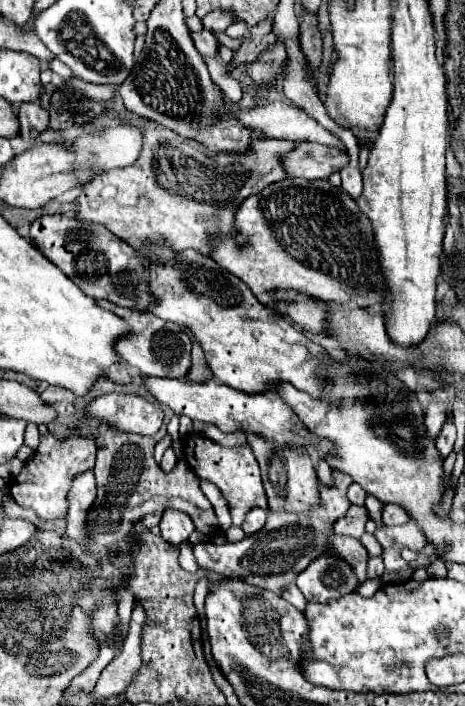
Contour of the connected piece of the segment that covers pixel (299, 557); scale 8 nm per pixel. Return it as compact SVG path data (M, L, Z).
M333 472L335 476L335 486L327 488L327 486L319 486L321 488L321 506L313 508L311 514L287 514L287 518L279 518L279 520L291 520L291 522L309 522L307 526L297 526L297 528L289 528L289 530L259 530L257 534L251 534L247 538L243 538L241 542L235 544L211 544L211 542L199 542L193 548L195 554L195 562L201 570L209 570L209 572L217 572L221 576L227 578L237 578L243 580L247 584L271 590L271 592L279 592L285 584L295 582L297 574L319 554L323 554L323 546L327 542L327 538L333 532L333 522L341 516L345 516L347 508L351 506L345 490L347 486L353 482L347 474L343 472Z

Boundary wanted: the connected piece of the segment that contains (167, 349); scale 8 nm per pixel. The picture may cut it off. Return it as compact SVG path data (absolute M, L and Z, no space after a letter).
M99 300L99 306L115 312L119 318L123 318L127 324L133 326L133 336L117 342L115 346L119 356L127 364L137 368L143 376L155 376L155 378L185 378L187 376L187 372L191 370L191 340L179 324L161 320L153 316L151 312L137 312L137 310L121 308L107 300Z

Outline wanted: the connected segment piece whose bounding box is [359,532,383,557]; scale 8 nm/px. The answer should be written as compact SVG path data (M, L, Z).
M365 532L359 539L362 545L367 549L369 556L378 556L383 552L382 546L377 542L374 535Z

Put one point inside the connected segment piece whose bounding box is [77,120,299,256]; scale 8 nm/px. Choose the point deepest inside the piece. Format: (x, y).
(178, 191)

